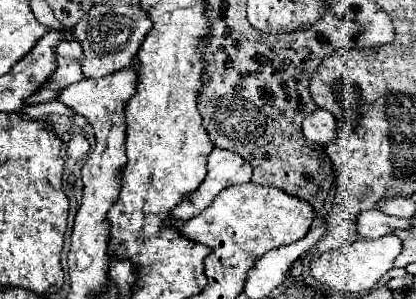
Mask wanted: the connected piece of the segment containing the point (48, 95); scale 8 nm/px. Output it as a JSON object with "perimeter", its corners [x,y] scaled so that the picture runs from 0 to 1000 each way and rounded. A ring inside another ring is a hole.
{"perimeter":[[[147,137],[147,151],[137,157],[137,237],[123,251],[123,264],[84,311],[75,318],[65,338],[70,351],[89,351],[89,344],[113,344],[113,338],[132,338],[142,324],[142,311],[195,271],[200,264],[200,231],[195,231],[195,191],[200,191],[200,164],[185,137]]]}

